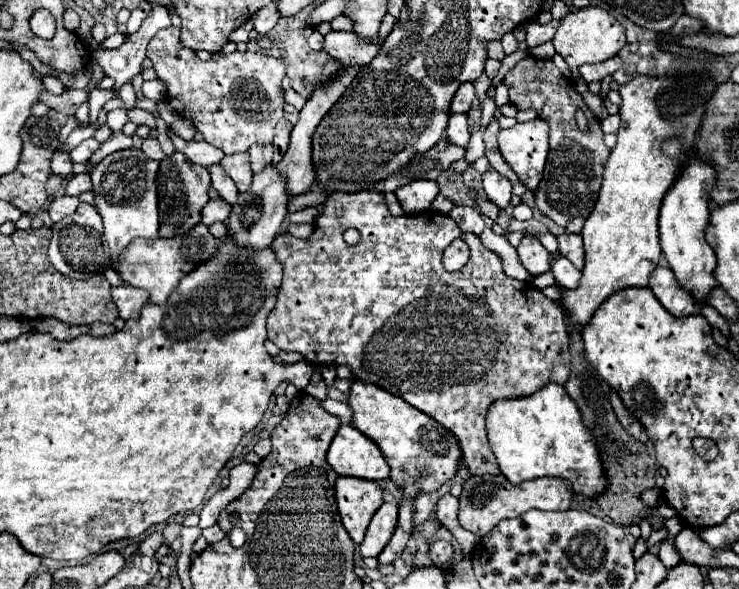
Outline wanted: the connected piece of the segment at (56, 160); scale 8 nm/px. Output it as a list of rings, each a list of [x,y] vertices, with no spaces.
[[[57,151],[55,155],[53,155],[53,161],[51,161],[51,173],[53,175],[57,175],[57,177],[61,177],[61,179],[67,179],[69,175],[71,175],[71,163],[69,163],[69,155],[67,153],[61,153],[61,151]]]

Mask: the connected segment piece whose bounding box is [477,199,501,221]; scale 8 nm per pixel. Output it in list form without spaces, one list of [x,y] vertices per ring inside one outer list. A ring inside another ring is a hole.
[[[477,199],[477,203],[479,203],[479,207],[481,207],[481,213],[483,213],[483,215],[487,215],[487,217],[489,217],[489,219],[493,219],[493,221],[497,221],[497,217],[499,217],[501,209],[499,209],[495,203],[491,203],[491,201],[483,201],[483,199]]]

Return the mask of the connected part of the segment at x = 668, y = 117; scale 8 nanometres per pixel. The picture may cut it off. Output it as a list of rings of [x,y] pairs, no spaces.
[[[695,71],[663,75],[663,77],[639,75],[633,81],[619,87],[621,127],[617,131],[617,145],[613,147],[613,151],[605,163],[603,185],[601,185],[595,209],[589,215],[589,219],[585,221],[585,227],[581,231],[583,243],[585,243],[583,277],[581,277],[581,283],[577,289],[565,291],[565,295],[563,295],[565,307],[569,309],[567,319],[571,323],[585,325],[591,319],[591,315],[595,313],[595,309],[613,291],[621,291],[625,287],[647,287],[649,285],[649,275],[659,265],[659,257],[661,257],[659,227],[657,227],[659,207],[661,207],[665,193],[677,181],[681,167],[683,167],[681,159],[667,157],[661,151],[661,141],[677,137],[677,139],[681,139],[685,153],[693,153],[695,151],[695,133],[701,125],[701,117],[705,113],[707,101],[713,95],[713,89],[717,89],[717,81],[707,73],[695,73]]]

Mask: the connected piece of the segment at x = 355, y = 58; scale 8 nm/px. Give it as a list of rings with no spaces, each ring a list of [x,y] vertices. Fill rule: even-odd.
[[[329,31],[323,37],[323,51],[343,63],[357,63],[365,67],[379,51],[379,43],[363,41],[351,31]]]

